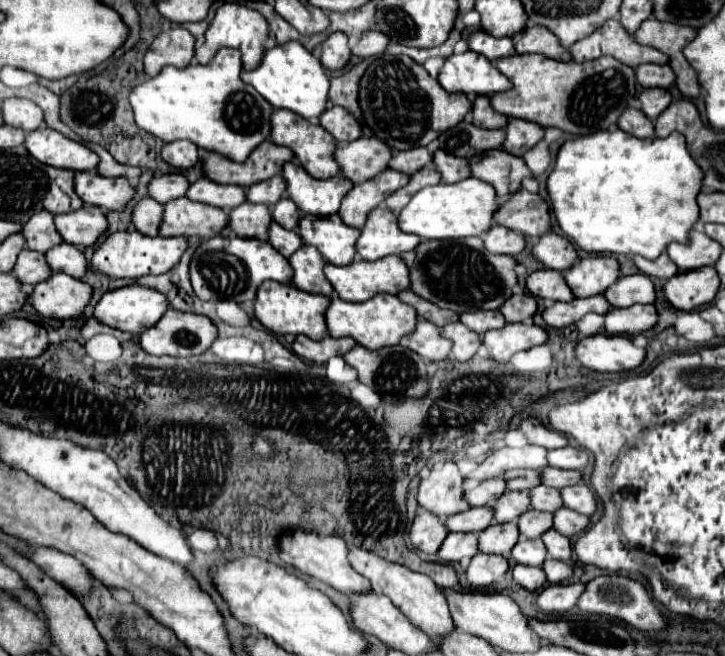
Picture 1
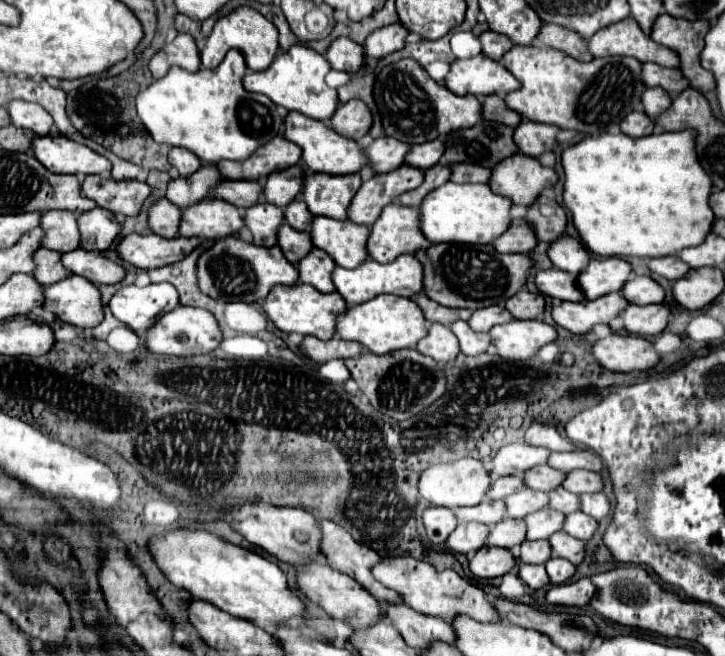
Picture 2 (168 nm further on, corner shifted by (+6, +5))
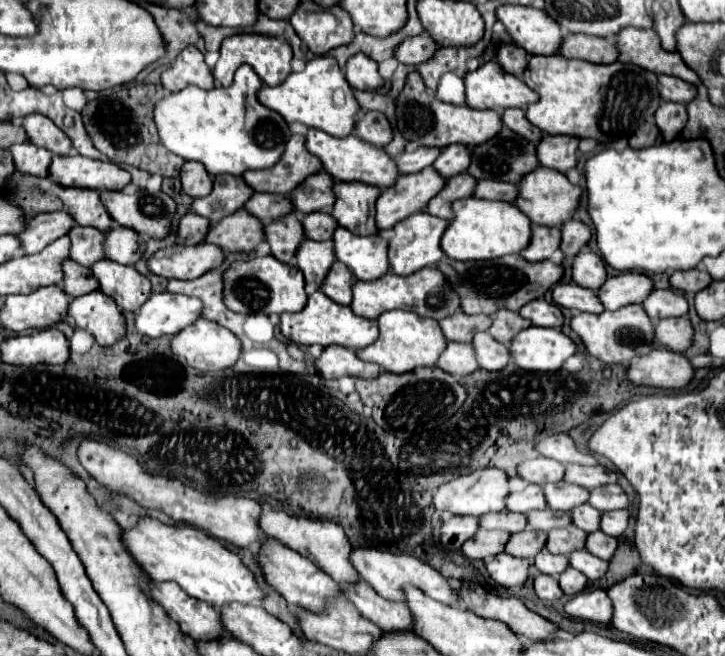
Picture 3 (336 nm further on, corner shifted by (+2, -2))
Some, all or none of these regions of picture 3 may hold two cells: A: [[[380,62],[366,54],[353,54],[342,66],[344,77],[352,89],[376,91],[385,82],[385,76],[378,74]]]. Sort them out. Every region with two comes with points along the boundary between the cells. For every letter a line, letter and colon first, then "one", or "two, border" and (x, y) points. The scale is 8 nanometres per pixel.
A: one

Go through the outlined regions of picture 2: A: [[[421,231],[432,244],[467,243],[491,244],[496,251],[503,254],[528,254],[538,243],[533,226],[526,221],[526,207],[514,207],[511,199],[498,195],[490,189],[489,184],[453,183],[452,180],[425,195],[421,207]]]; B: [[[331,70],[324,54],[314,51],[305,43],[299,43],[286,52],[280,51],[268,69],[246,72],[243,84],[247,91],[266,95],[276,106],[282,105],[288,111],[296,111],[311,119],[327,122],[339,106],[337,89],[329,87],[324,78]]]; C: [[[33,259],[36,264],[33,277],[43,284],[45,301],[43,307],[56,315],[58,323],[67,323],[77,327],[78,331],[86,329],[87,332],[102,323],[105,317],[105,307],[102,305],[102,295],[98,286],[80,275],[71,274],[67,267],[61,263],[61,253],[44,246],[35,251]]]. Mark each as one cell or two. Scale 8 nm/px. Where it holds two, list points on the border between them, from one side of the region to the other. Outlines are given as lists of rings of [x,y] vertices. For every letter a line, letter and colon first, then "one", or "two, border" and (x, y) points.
A: two, border (514, 207), (512, 209), (512, 220), (508, 227), (491, 244)
B: one
C: two, border (71, 274), (57, 281), (43, 286)

